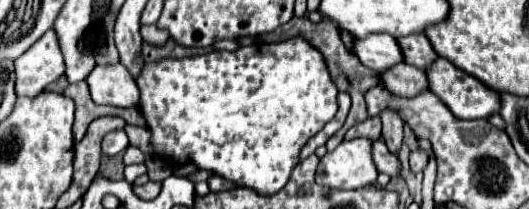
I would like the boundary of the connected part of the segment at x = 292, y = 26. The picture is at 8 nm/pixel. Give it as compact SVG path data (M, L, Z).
M294 17L294 19L290 19L286 25L274 29L272 33L260 35L258 41L260 41L260 43L278 43L278 41L286 41L286 39L292 39L292 37L298 37L298 35L304 37L312 47L316 47L316 49L324 55L324 61L326 61L326 65L328 65L330 77L332 77L332 81L336 83L336 87L338 87L338 89L346 89L346 91L352 95L352 107L350 107L350 113L348 113L348 117L346 117L346 123L344 123L342 129L340 129L338 133L334 133L334 135L328 139L328 143L326 143L328 151L332 151L336 145L342 143L344 133L346 133L352 125L356 125L356 123L360 123L360 121L364 121L364 119L368 117L368 115L366 115L366 103L364 103L364 91L380 83L380 81L378 81L378 73L374 73L372 69L364 67L364 65L358 61L358 57L354 57L354 53L350 53L350 51L346 49L344 41L342 41L342 37L340 37L338 27L336 27L332 21L326 21L326 19L322 19L320 23L312 23L308 17L302 17L302 19Z

